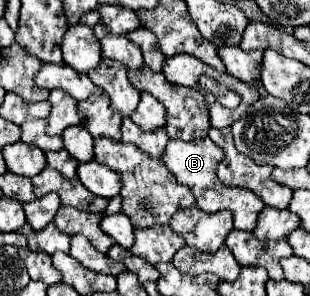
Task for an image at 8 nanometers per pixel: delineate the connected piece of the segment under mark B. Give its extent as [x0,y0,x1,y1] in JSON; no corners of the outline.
[163,138,263,232]

